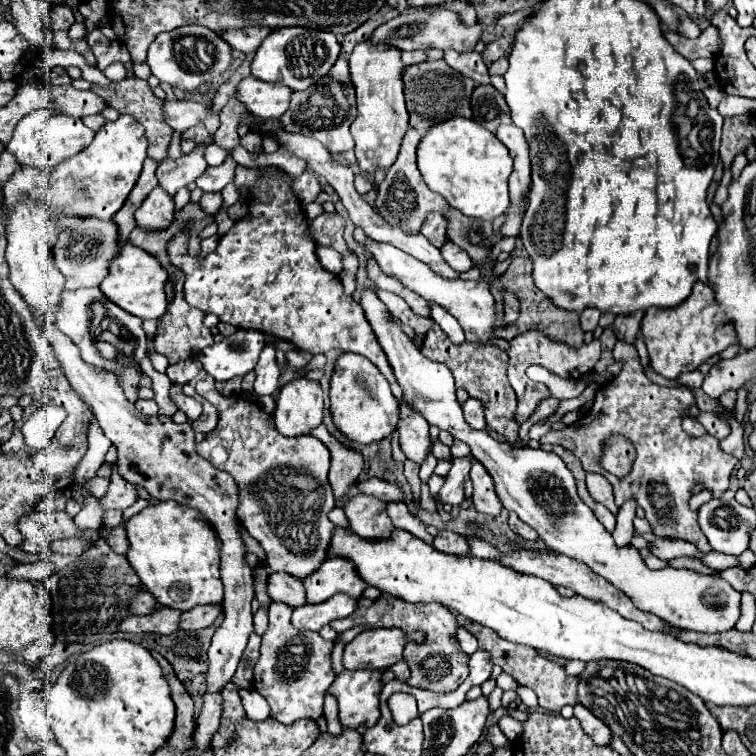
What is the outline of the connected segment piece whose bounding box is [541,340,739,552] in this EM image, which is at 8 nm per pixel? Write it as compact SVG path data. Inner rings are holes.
M619 340L613 348L613 356L615 360L623 360L623 370L597 392L595 408L583 416L583 422L575 422L559 432L549 430L541 442L565 446L583 462L585 470L603 474L613 484L617 506L635 496L657 536L689 540L701 552L709 552L711 546L697 524L697 512L689 510L691 488L695 482L703 482L705 488L713 490L713 498L721 498L721 494L729 488L729 476L739 460L731 454L725 454L717 438L709 434L691 438L681 430L683 412L695 406L695 396L687 386L663 388L649 382L643 374L639 354L633 344ZM613 434L625 436L637 452L633 468L625 478L611 475L599 464L599 458L605 452L605 444ZM593 462L597 462L597 466L591 466Z

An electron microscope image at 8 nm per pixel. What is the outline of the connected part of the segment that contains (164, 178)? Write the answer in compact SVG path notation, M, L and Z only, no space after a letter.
M199 142L193 152L183 154L177 160L171 160L171 158L163 160L157 166L157 180L171 196L181 186L187 186L187 184L195 182L207 170L207 162L205 162L207 146L209 146L207 142Z

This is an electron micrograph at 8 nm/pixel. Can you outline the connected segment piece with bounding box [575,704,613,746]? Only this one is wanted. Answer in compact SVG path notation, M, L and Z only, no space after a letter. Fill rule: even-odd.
M575 704L575 718L581 722L583 730L587 732L587 736L597 744L597 746L609 746L611 744L611 730L599 722L587 708L583 708L581 704Z

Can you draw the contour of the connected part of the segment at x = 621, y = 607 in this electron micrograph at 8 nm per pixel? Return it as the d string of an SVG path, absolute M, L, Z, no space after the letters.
M467 536L467 544L469 544L469 552L471 556L477 556L477 558L487 558L487 560L495 560L503 566L509 566L513 568L515 572L523 572L523 574L533 574L533 576L539 576L547 582L551 582L553 586L565 586L565 588L571 588L575 594L579 596L585 596L585 598L591 598L591 600L597 600L597 602L603 602L607 604L609 608L617 610L621 616L629 618L629 620L635 620L639 622L641 626L645 626L647 630L661 630L665 632L663 624L661 624L661 618L651 614L651 612L643 612L639 610L623 592L619 592L619 588L615 588L611 582L603 580L599 574L591 572L591 568L587 568L587 564L579 564L577 560L567 560L567 556L557 556L557 554L539 554L539 552L529 552L529 550L513 550L513 552L507 552L507 554L501 554L499 548L491 542L487 542L485 538L477 538L477 536Z

